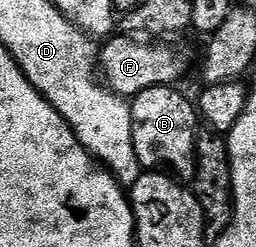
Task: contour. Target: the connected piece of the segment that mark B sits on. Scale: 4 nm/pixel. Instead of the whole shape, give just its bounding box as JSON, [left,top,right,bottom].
[131,84,198,177]

